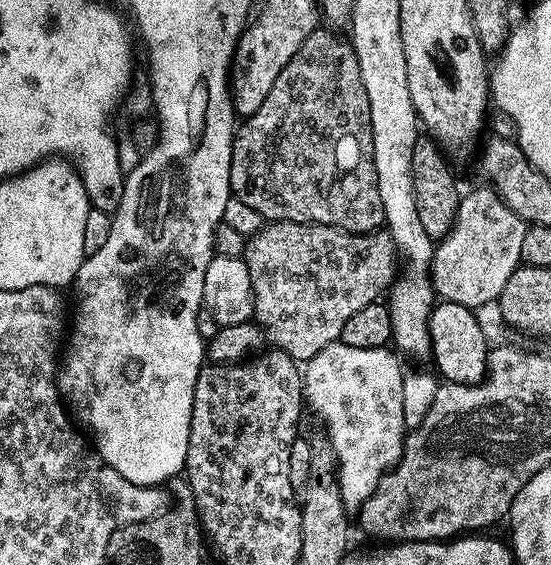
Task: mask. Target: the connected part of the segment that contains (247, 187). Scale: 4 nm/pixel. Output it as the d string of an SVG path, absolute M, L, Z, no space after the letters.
M323 30L305 37L305 45L293 53L293 61L281 69L269 97L261 101L261 109L238 124L231 146L231 193L267 221L320 223L360 233L377 231L384 221L373 165L369 93L365 93L361 65L350 42Z

